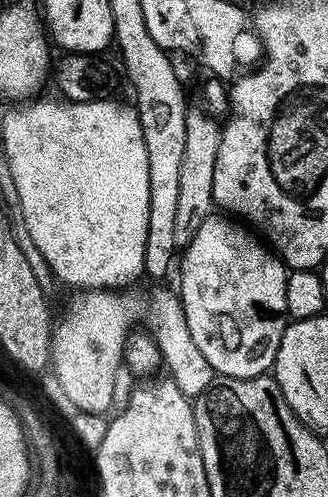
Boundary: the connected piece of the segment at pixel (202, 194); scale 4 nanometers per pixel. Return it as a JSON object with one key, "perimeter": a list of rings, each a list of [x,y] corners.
{"perimeter":[[[187,109],[187,141],[183,147],[183,169],[179,175],[179,205],[175,215],[175,240],[181,248],[189,246],[193,234],[199,232],[199,227],[203,225],[203,220],[212,218],[215,214],[213,185],[222,123],[216,122],[212,113],[202,110]]]}

